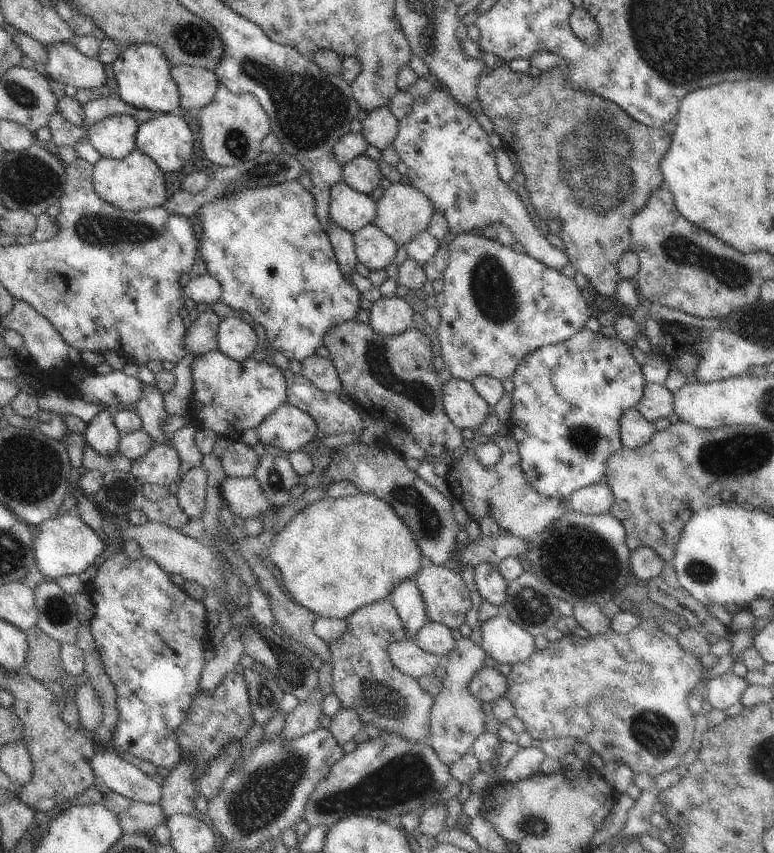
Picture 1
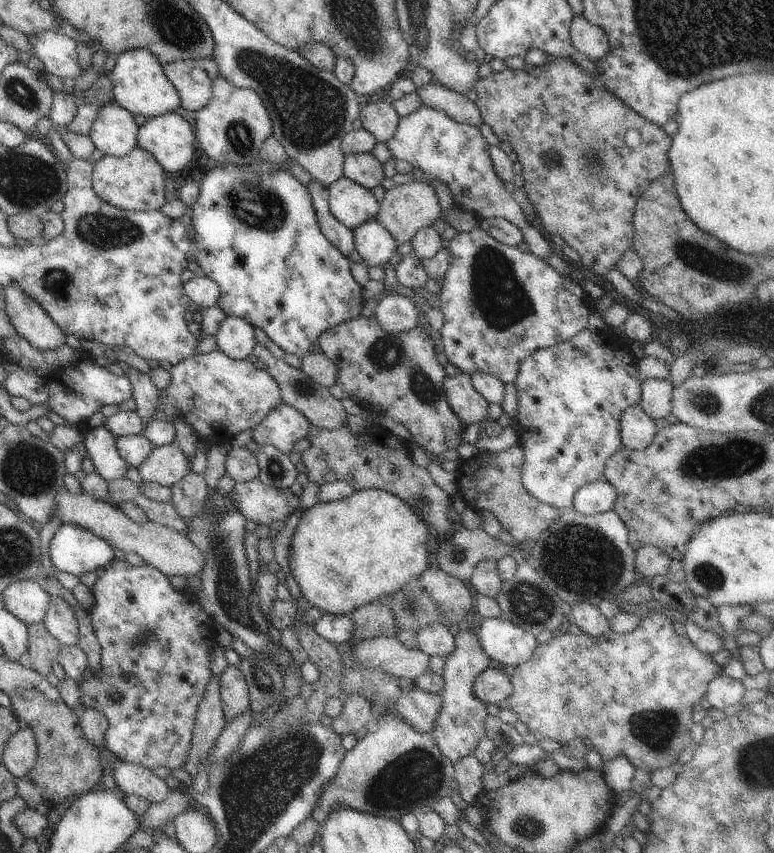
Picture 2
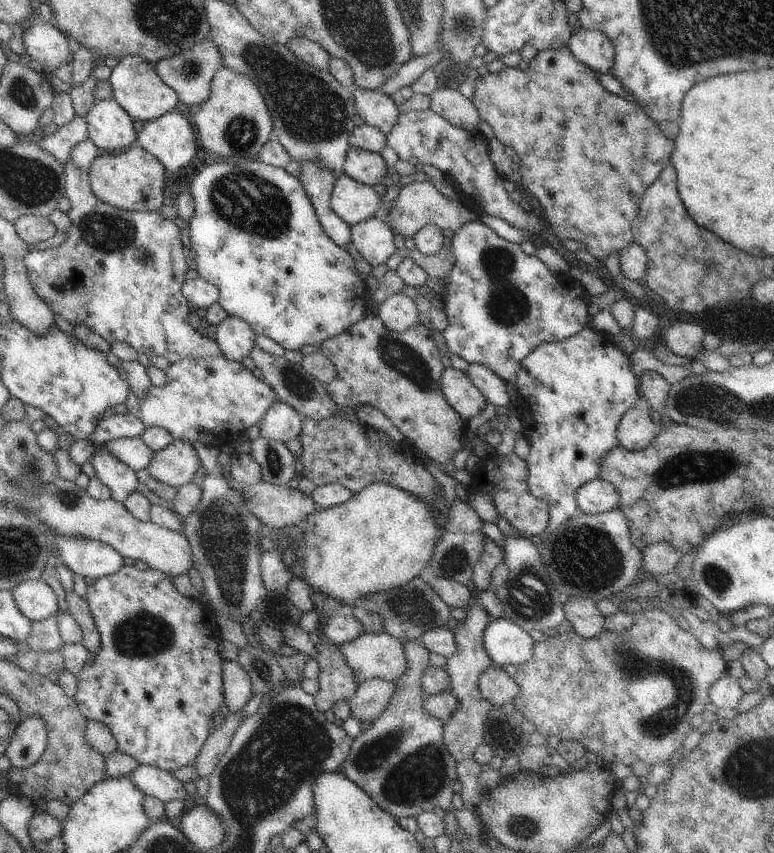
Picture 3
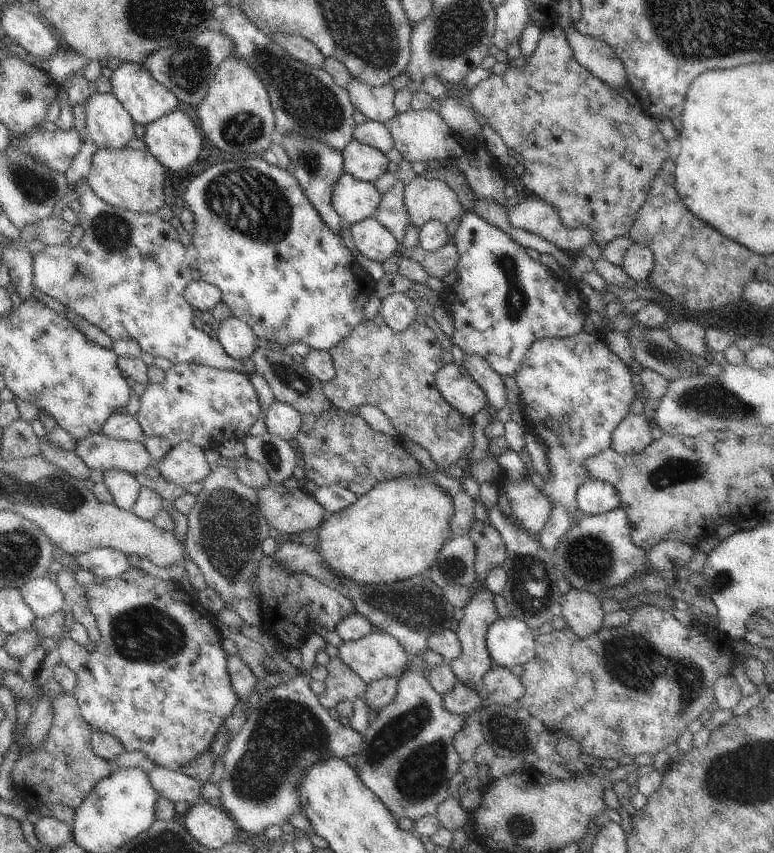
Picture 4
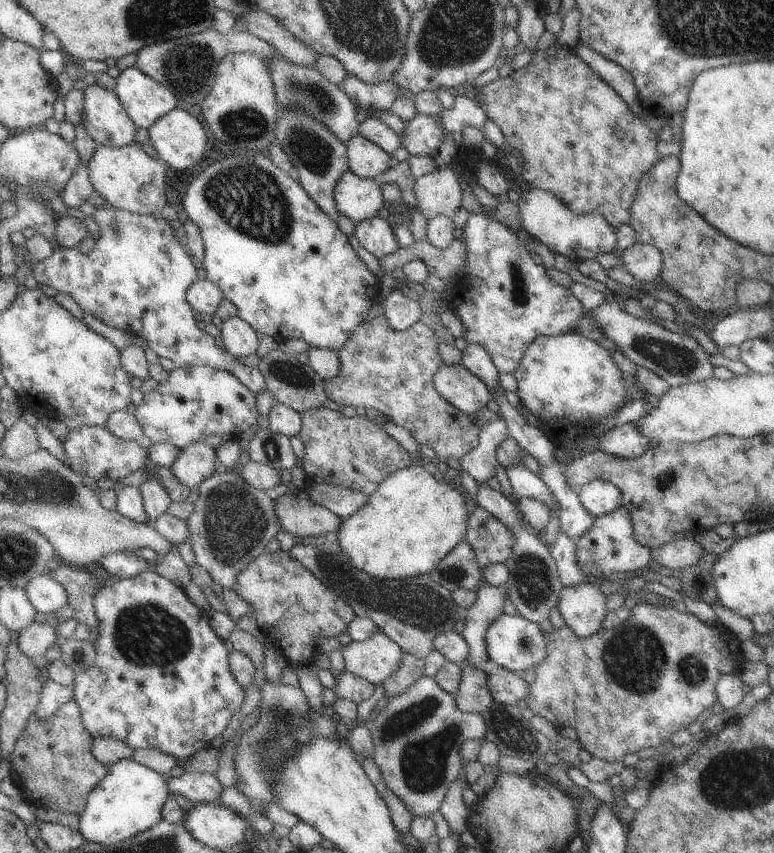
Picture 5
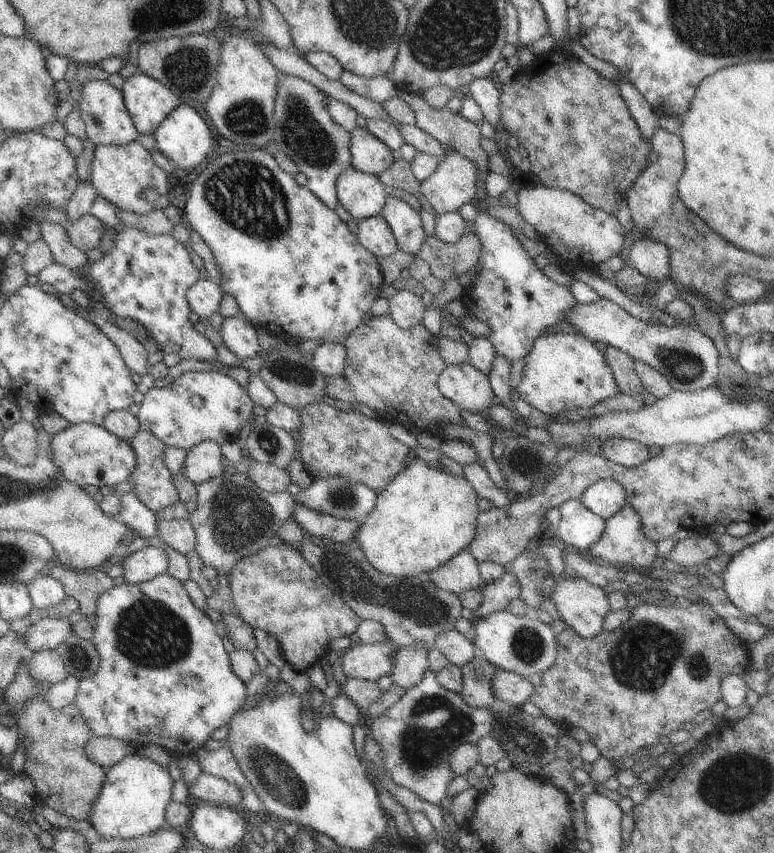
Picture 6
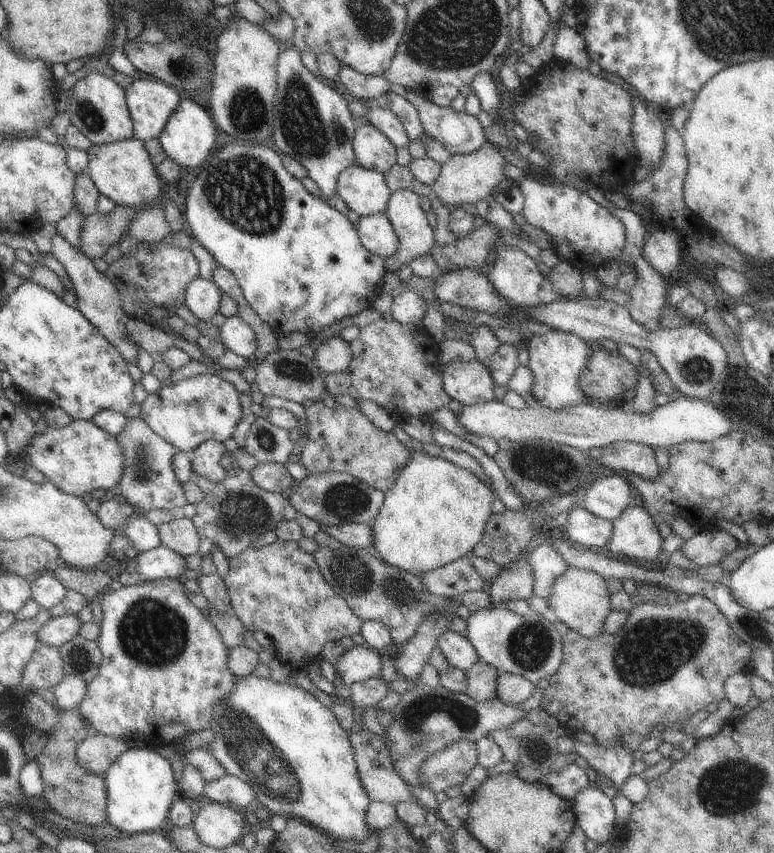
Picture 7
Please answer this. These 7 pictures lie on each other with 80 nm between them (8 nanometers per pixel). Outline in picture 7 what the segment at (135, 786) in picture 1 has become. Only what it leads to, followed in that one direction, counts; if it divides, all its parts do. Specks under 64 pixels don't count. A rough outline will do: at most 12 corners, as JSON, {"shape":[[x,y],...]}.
{"shape":[[234,775],[206,782],[202,800],[239,811],[256,805],[256,793]]}

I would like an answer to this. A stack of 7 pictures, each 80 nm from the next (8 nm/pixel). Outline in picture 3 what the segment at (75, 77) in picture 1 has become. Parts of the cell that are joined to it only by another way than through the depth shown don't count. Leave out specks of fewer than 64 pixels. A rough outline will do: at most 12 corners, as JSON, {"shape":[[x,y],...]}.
{"shape":[[54,22],[24,30],[25,52],[40,64],[59,67],[73,57]]}

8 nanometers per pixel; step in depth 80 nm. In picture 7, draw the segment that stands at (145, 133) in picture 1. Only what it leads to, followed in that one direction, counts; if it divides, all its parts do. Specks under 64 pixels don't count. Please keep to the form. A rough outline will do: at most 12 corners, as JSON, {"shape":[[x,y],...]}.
{"shape":[[184,98],[158,140],[180,167],[198,167],[220,139],[204,107]]}

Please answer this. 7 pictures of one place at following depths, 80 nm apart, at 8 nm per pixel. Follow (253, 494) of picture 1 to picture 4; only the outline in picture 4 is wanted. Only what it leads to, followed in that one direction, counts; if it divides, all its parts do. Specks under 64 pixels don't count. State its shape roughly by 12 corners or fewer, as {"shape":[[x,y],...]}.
{"shape":[[273,483],[259,509],[284,537],[328,516],[310,494]]}

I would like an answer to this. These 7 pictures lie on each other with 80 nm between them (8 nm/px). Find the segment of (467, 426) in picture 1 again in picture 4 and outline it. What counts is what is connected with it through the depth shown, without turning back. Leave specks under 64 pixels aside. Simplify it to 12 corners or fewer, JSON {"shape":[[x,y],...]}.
{"shape":[[464,365],[438,369],[444,400],[473,417],[488,403]]}

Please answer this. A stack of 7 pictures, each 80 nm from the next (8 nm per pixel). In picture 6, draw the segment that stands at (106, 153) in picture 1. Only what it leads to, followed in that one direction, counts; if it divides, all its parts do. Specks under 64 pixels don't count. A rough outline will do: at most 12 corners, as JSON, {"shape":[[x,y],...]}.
{"shape":[[86,80],[77,109],[96,146],[136,141],[123,92]]}

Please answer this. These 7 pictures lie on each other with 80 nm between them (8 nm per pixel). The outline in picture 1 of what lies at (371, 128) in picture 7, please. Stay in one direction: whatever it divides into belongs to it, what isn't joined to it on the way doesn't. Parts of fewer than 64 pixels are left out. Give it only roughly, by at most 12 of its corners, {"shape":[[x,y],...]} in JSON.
{"shape":[[366,155],[350,160],[343,181],[371,195],[384,183],[378,162]]}

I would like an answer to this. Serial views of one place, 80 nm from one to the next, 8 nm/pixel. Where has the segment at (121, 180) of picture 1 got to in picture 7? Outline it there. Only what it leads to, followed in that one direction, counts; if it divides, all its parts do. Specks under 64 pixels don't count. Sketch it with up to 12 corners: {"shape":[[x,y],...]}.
{"shape":[[144,141],[87,150],[88,174],[116,205],[161,199]]}

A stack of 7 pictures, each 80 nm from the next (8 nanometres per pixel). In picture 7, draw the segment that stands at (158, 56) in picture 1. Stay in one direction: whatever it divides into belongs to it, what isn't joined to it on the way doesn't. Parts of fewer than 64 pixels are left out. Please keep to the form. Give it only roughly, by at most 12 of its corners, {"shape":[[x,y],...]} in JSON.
{"shape":[[134,80],[125,99],[134,137],[159,138],[182,101],[174,87]]}

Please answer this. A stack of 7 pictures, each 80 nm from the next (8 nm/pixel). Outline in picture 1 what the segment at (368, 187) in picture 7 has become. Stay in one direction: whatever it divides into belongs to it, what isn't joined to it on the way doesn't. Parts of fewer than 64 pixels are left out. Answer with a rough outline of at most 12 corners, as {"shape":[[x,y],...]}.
{"shape":[[346,182],[330,190],[329,214],[354,234],[374,221],[371,195]]}

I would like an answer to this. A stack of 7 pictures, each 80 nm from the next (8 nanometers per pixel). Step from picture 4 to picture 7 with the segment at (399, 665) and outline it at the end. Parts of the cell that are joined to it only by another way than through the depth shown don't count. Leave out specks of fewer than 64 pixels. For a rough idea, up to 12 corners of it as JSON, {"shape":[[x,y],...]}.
{"shape":[[359,646],[339,656],[337,683],[381,676],[380,654]]}

